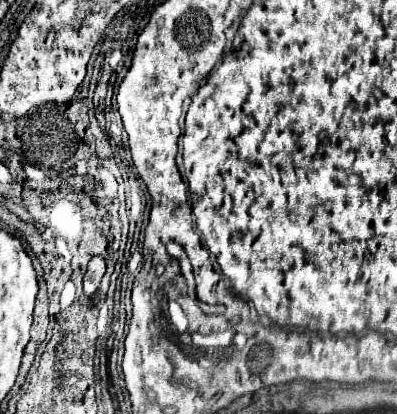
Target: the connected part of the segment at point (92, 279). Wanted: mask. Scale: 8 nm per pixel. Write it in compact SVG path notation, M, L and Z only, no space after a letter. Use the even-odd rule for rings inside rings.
M101 256L91 258L89 268L87 268L87 274L85 274L85 278L83 278L83 286L85 286L85 294L87 294L87 296L91 296L91 294L97 290L103 274L105 274L105 260L103 260Z

